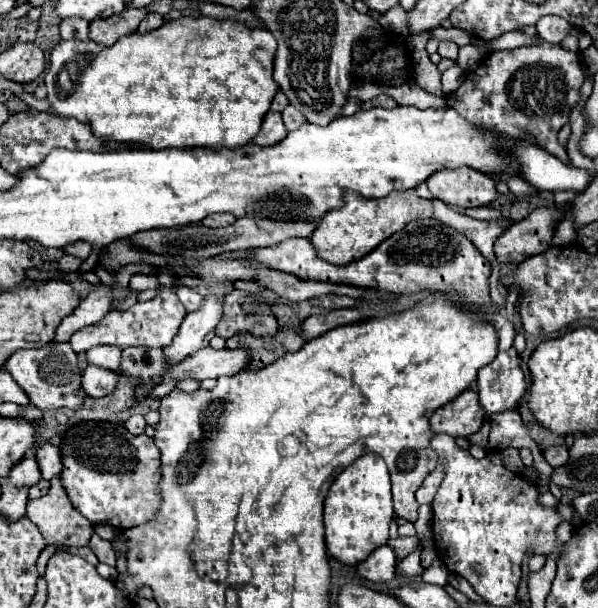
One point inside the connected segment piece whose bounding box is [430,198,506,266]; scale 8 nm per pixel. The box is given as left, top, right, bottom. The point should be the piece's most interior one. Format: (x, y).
(482, 234)

